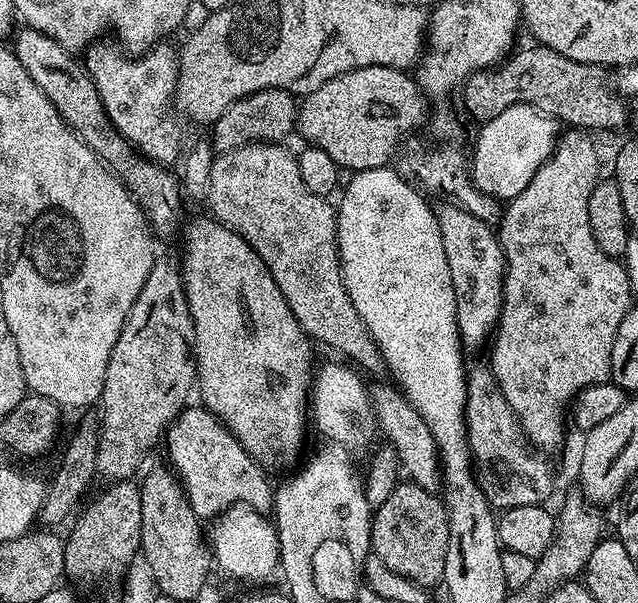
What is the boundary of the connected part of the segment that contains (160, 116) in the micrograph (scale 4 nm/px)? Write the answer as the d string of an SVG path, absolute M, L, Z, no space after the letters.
M94 43L88 46L83 57L83 65L98 91L98 97L105 108L105 114L109 117L109 123L116 129L130 145L134 146L140 156L162 166L172 166L172 161L182 152L181 125L169 114L175 105L177 91L177 59L178 54L173 53L165 46L165 43L140 54L126 55L124 52L116 53L107 45Z

